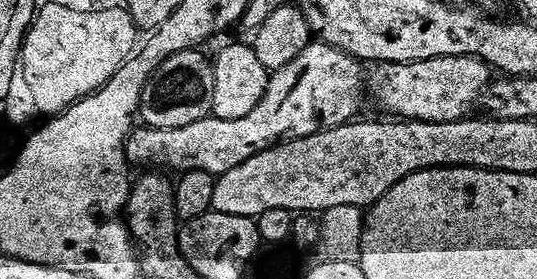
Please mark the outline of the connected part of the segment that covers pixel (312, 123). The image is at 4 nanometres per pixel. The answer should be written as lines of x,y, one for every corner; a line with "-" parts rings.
319,40
309,41
302,52
290,60
290,64
282,64
282,68
269,73
262,100
258,100
258,104
246,112
246,116
238,116
238,120
209,116
194,120
194,124
182,124
182,128
154,128
140,124
129,130
128,139
124,141
124,156
133,167
159,168
164,172
201,170
217,176
225,174
230,172
230,168
238,168
242,160
250,160
250,156
258,156
258,152
269,150
271,146
277,146
289,138
310,136
319,130
353,121
359,115
356,113
360,110
360,101
366,98
366,74
360,69
361,63
346,52

